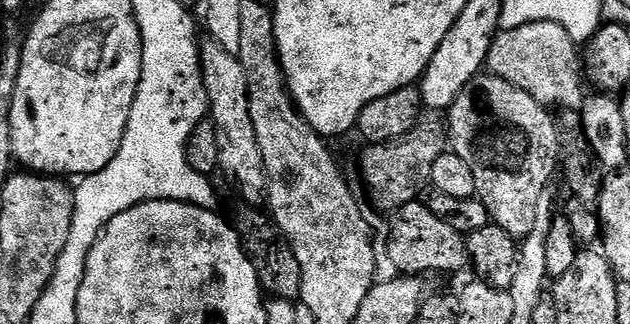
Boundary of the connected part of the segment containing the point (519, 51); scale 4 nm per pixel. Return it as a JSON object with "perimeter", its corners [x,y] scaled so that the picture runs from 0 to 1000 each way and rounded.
{"perimeter":[[[844,68],[827,83],[794,93],[779,133],[773,167],[771,204],[775,216],[841,290],[852,315],[867,330],[890,324],[898,340],[921,340],[929,309],[929,235],[924,179],[917,142],[910,130],[895,80],[884,68]]]}

